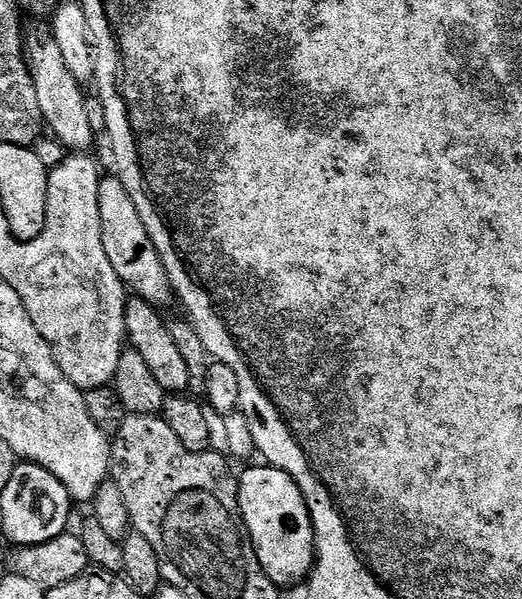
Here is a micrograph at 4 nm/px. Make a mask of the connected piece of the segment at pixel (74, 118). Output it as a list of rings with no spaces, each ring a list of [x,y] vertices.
[[[49,27],[34,28],[25,33],[24,36],[24,59],[30,70],[30,77],[36,86],[36,102],[40,102],[40,114],[48,129],[49,135],[53,137],[61,147],[66,150],[86,150],[94,140],[94,124],[90,121],[90,112],[86,109],[86,96],[80,87],[78,80],[72,78],[72,72],[64,63],[64,57],[60,54],[60,46],[56,46],[56,38]]]

